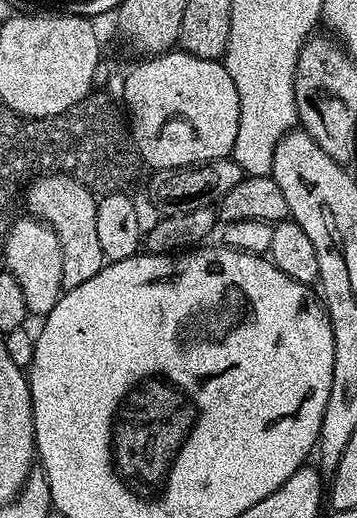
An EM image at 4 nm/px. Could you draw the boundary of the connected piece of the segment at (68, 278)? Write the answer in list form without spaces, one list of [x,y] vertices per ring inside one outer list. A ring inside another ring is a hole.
[[[42,175],[24,190],[23,201],[29,204],[28,212],[44,221],[59,239],[59,247],[63,251],[62,290],[79,287],[79,283],[87,283],[91,275],[99,275],[107,262],[103,247],[99,247],[99,235],[95,228],[98,198],[86,185],[73,177]]]

